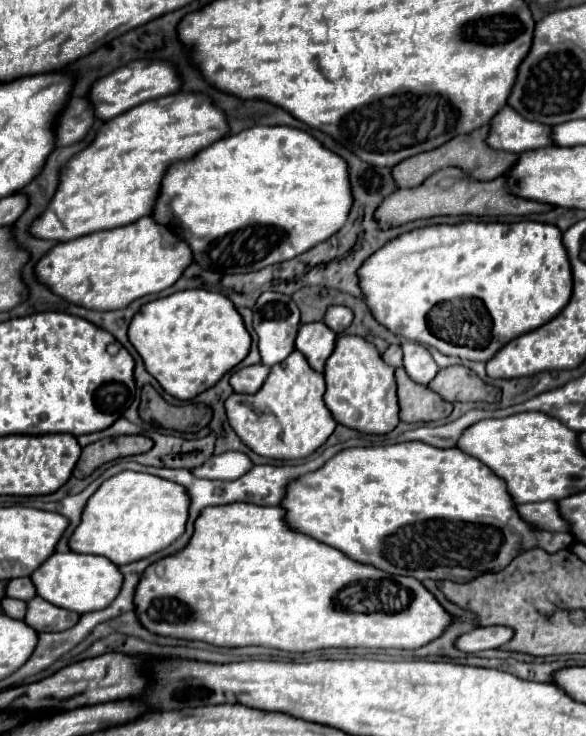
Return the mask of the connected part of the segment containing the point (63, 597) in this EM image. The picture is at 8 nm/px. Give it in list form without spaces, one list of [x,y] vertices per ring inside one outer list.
[[[53,553],[37,571],[33,571],[31,581],[41,599],[75,611],[79,615],[105,609],[121,589],[121,573],[107,557],[99,555],[81,555],[81,553]]]

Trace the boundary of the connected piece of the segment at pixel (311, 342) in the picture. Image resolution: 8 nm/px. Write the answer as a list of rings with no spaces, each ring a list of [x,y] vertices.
[[[313,321],[313,323],[301,325],[295,345],[307,357],[309,365],[321,373],[325,361],[333,353],[335,339],[337,335],[323,321]]]

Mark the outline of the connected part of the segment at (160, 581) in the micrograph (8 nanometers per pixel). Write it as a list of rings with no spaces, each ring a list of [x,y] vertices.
[[[229,503],[229,505],[221,505],[221,507],[207,507],[205,511],[201,511],[201,515],[197,517],[197,523],[195,523],[195,533],[193,533],[193,537],[189,539],[189,543],[181,549],[181,551],[177,551],[177,553],[173,553],[173,555],[169,555],[169,557],[165,557],[165,559],[161,559],[161,561],[157,561],[157,563],[151,563],[145,571],[143,571],[143,575],[141,575],[141,583],[137,583],[137,595],[135,595],[135,613],[137,613],[137,617],[139,617],[139,623],[147,629],[147,631],[151,631],[151,633],[155,633],[155,635],[163,635],[163,637],[177,637],[177,639],[189,639],[189,641],[207,641],[207,643],[211,643],[211,645],[219,645],[219,647],[245,647],[245,645],[263,645],[263,647],[275,647],[275,649],[283,649],[283,651],[295,651],[295,653],[305,653],[305,651],[315,651],[315,649],[327,649],[327,647],[369,647],[369,649],[417,649],[417,647],[423,647],[423,645],[427,645],[429,641],[433,641],[433,639],[437,639],[443,631],[445,631],[445,627],[451,623],[451,617],[449,617],[449,613],[437,603],[437,599],[417,581],[417,579],[411,579],[411,577],[395,577],[395,575],[389,575],[389,573],[383,573],[383,571],[379,571],[379,569],[375,569],[375,567],[371,567],[371,565],[363,565],[363,563],[357,563],[357,561],[353,561],[353,559],[349,559],[347,555],[343,555],[341,551],[337,551],[337,549],[333,549],[333,547],[329,547],[329,545],[325,545],[325,543],[319,543],[319,541],[315,541],[315,539],[311,539],[311,537],[305,537],[305,535],[301,535],[301,533],[295,533],[295,531],[291,531],[287,525],[285,525],[285,521],[283,521],[283,515],[285,515],[285,511],[281,509],[281,507],[259,507],[259,505],[251,505],[251,503]]]

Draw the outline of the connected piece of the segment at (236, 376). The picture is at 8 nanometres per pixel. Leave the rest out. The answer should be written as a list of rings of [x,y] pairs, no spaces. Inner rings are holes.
[[[259,363],[259,365],[243,367],[231,375],[231,387],[235,393],[255,393],[261,389],[267,375],[269,375],[267,365]]]

